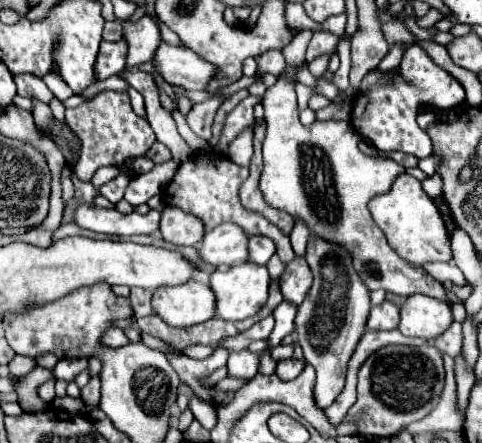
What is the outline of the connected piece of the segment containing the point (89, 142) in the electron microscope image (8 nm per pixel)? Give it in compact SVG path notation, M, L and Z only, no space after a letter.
M102 90L94 98L82 102L76 108L66 110L66 124L76 132L82 142L82 154L74 168L74 174L82 182L90 182L94 172L102 166L122 164L128 156L142 156L155 142L155 134L146 118L132 110L126 92Z

